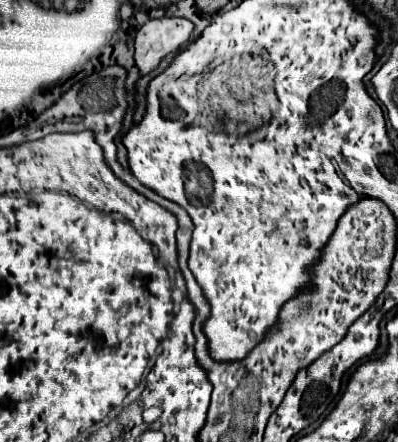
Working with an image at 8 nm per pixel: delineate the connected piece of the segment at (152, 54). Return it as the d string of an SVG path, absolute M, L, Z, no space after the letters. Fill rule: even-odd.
M159 18L141 26L135 38L135 62L141 74L151 74L159 62L179 50L195 30L195 24L187 18Z

